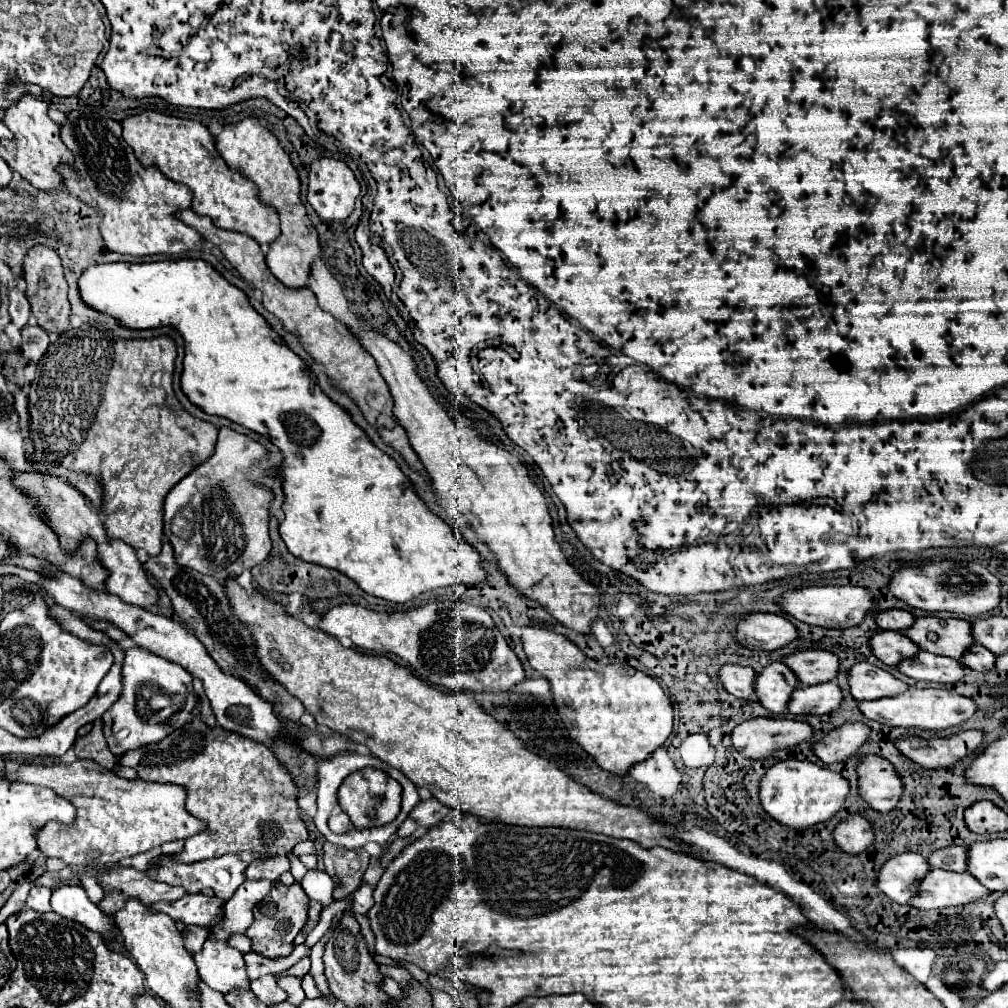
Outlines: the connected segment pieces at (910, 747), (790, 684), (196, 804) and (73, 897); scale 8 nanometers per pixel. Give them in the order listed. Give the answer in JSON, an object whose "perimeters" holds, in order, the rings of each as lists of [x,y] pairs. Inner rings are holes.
{"perimeters":[[[[962,731],[952,737],[902,737],[896,741],[900,753],[926,769],[946,769],[974,753],[984,741],[984,731]]],[[[782,661],[764,667],[756,679],[758,701],[772,713],[784,713],[788,709],[792,693],[800,687],[798,675]]],[[[200,717],[158,743],[126,751],[120,761],[134,767],[144,781],[168,781],[188,789],[186,809],[208,823],[208,833],[186,839],[182,853],[174,855],[182,863],[242,851],[288,855],[296,843],[308,839],[298,807],[298,787],[284,763],[274,757],[274,751],[218,725],[206,727]]],[[[62,885],[62,887],[52,889],[50,905],[52,905],[54,913],[58,913],[66,919],[74,919],[92,931],[98,931],[106,943],[114,939],[114,923],[112,923],[110,915],[104,915],[88,899],[88,895],[82,887]]]]}

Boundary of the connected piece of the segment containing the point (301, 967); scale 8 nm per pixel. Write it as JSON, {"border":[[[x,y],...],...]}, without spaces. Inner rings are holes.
{"border":[[[305,956],[298,963],[294,964],[290,969],[282,973],[276,974],[275,977],[279,977],[280,975],[292,975],[302,979],[306,974],[308,974],[310,970],[310,965],[310,957]]]}

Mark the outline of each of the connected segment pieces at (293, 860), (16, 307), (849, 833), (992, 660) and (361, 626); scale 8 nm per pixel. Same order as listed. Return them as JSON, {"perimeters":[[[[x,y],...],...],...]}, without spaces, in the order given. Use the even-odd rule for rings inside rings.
{"perimeters":[[[[288,855],[288,859],[290,859],[290,873],[294,875],[296,883],[300,883],[300,881],[304,879],[304,875],[308,873],[308,869],[298,861],[298,857],[296,857],[296,855]]],[[[18,287],[8,291],[8,299],[10,299],[10,317],[16,323],[16,327],[22,329],[30,319],[30,303]]],[[[850,815],[834,829],[836,845],[846,853],[862,853],[874,843],[874,827],[862,815]]],[[[982,645],[970,647],[970,651],[966,651],[962,661],[966,663],[966,667],[976,669],[976,671],[990,671],[996,667],[996,655]]],[[[434,601],[420,609],[406,613],[378,613],[370,611],[362,605],[338,605],[332,607],[320,621],[320,629],[336,639],[350,639],[352,645],[360,651],[376,651],[372,655],[394,653],[404,659],[424,681],[432,685],[442,685],[446,689],[456,691],[472,691],[472,693],[506,693],[514,685],[524,681],[524,669],[520,659],[514,655],[498,627],[494,625],[488,611],[482,607],[460,603],[460,601]]]]}

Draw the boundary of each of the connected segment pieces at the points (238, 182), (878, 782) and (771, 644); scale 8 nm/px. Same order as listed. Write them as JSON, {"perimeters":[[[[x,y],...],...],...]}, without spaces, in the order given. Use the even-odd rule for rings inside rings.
{"perimeters":[[[[144,111],[122,121],[124,141],[134,149],[138,161],[146,167],[156,165],[168,179],[190,187],[194,199],[192,209],[198,215],[208,215],[216,227],[246,233],[260,245],[270,245],[280,235],[280,221],[274,209],[258,201],[254,183],[242,179],[238,171],[230,171],[214,147],[214,137],[198,121],[186,121],[158,111]]],[[[866,755],[856,771],[862,799],[876,811],[892,811],[904,793],[904,781],[894,765],[884,757]]],[[[750,613],[738,623],[736,639],[748,649],[774,651],[798,639],[798,629],[780,615]]]]}

